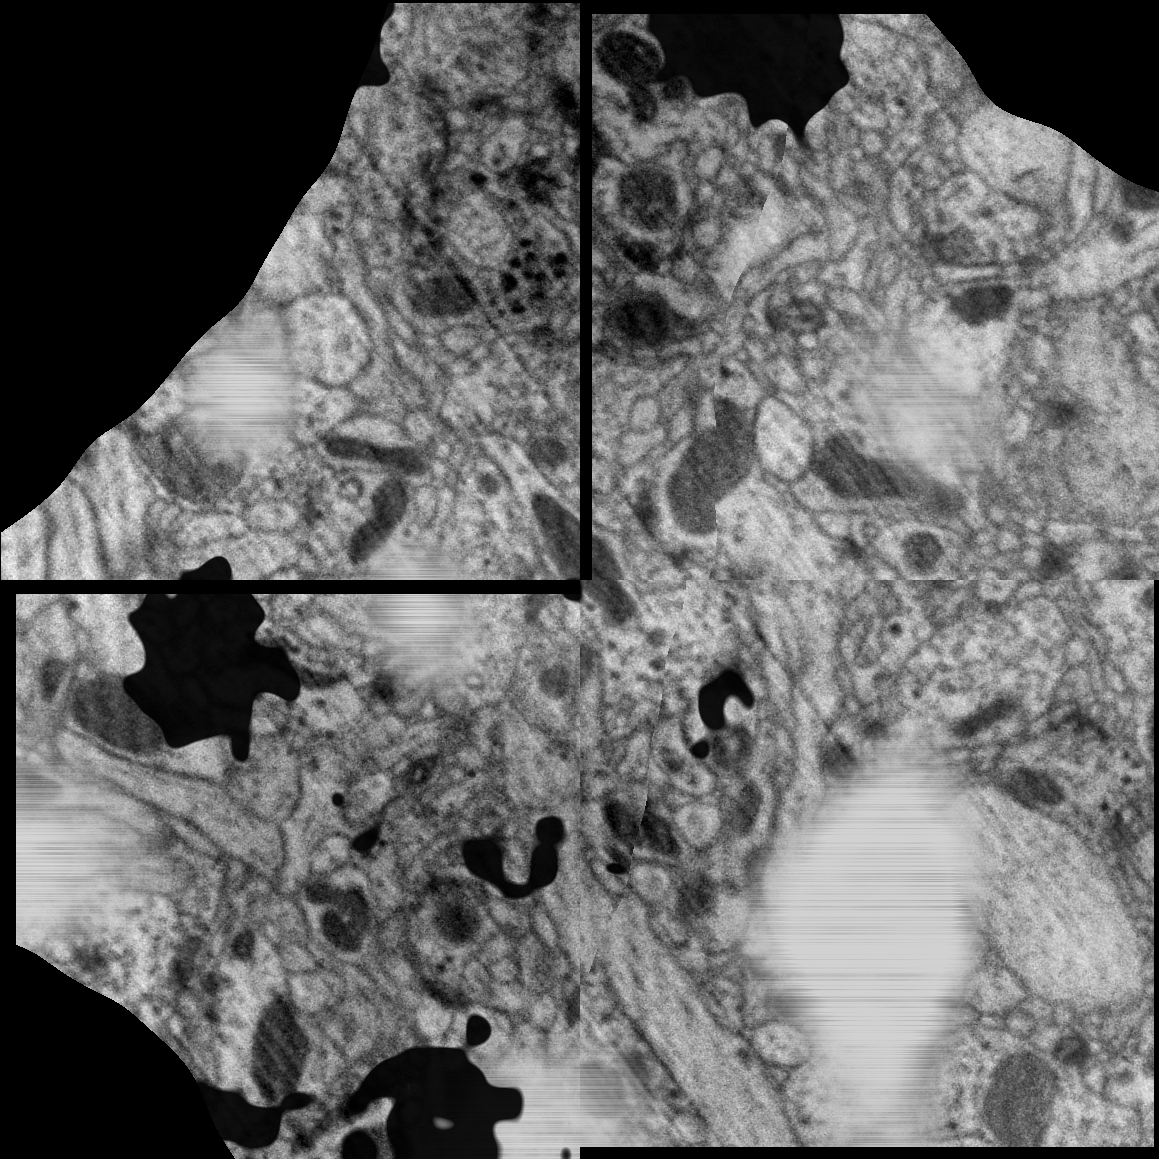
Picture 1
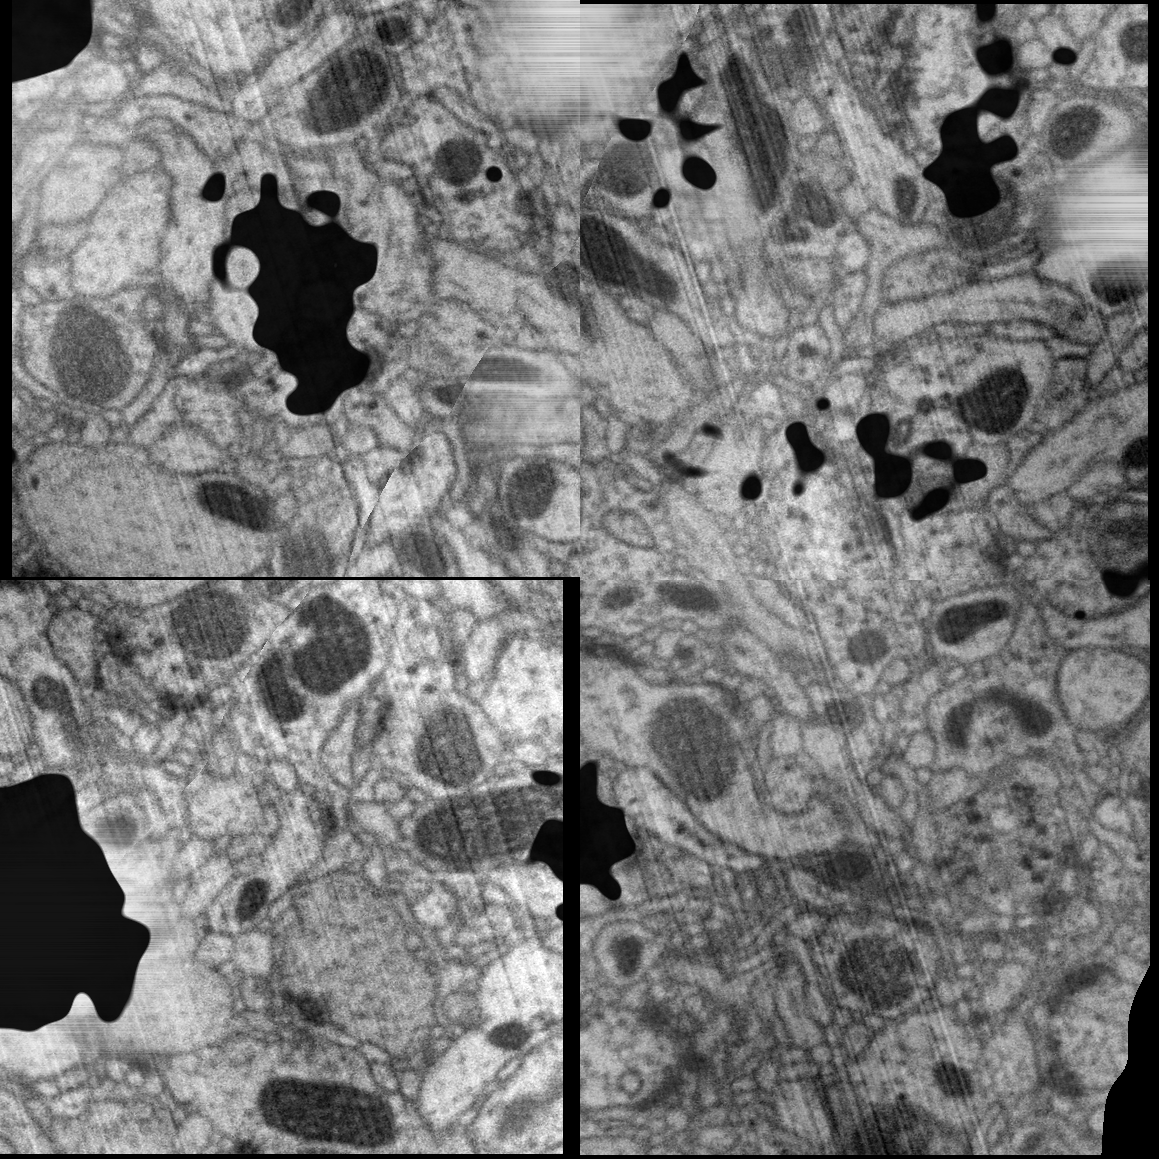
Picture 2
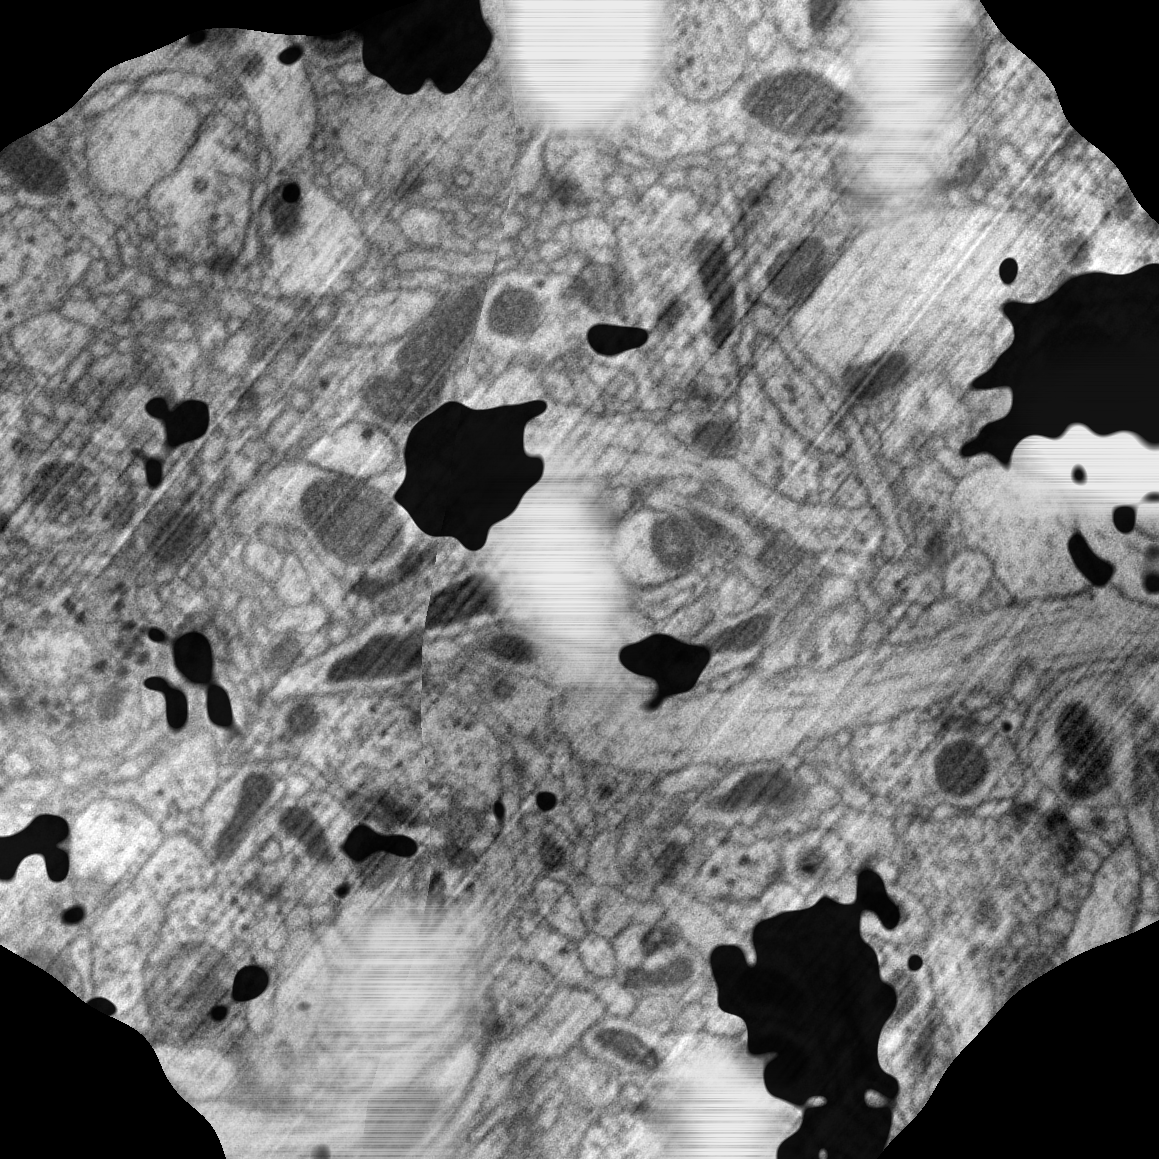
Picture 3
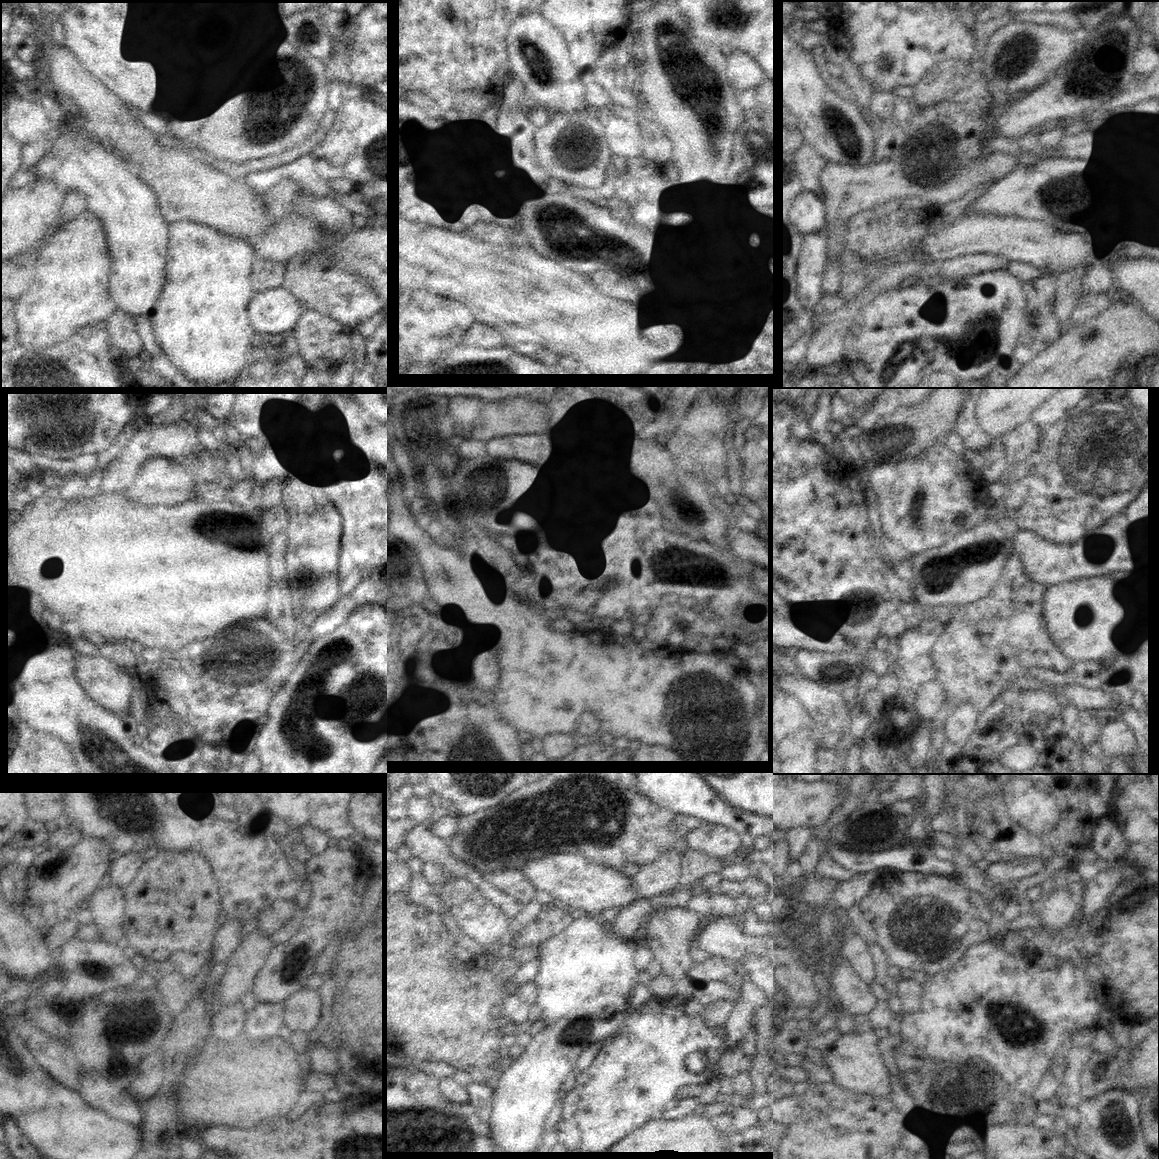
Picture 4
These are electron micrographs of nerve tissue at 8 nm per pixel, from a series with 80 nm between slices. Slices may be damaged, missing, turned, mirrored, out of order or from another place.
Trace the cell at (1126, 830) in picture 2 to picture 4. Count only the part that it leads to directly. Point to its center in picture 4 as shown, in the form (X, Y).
(1116, 739)

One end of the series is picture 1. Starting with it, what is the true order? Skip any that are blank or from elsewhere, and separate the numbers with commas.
1, 3, 4, 2

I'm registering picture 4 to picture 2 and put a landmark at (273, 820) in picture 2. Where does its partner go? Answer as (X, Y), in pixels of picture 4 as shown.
(309, 879)

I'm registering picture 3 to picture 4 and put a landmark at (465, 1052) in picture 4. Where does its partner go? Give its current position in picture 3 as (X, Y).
(361, 115)

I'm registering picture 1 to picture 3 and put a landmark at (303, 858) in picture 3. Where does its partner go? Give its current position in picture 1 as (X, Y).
(354, 524)

